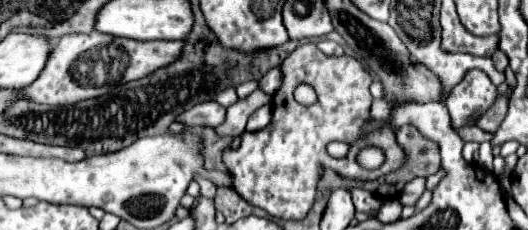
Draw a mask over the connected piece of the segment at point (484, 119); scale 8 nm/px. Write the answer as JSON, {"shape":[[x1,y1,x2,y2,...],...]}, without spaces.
{"shape":[[509,88,506,95,497,97,494,104,480,116,480,120,478,120,478,124,476,124,480,130,484,130,484,132,494,132,494,130,496,130,496,126,504,120,506,104,508,104,511,93,512,89]]}

